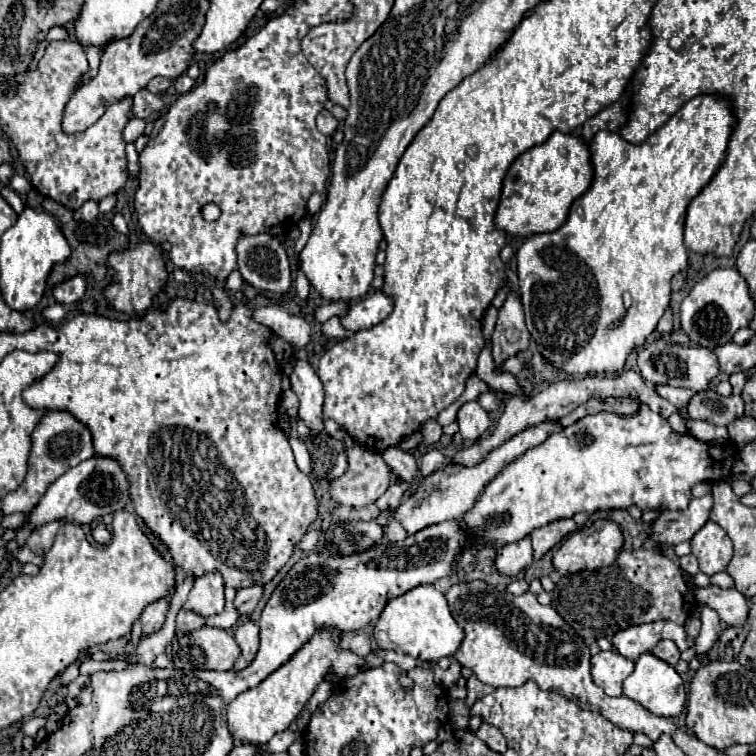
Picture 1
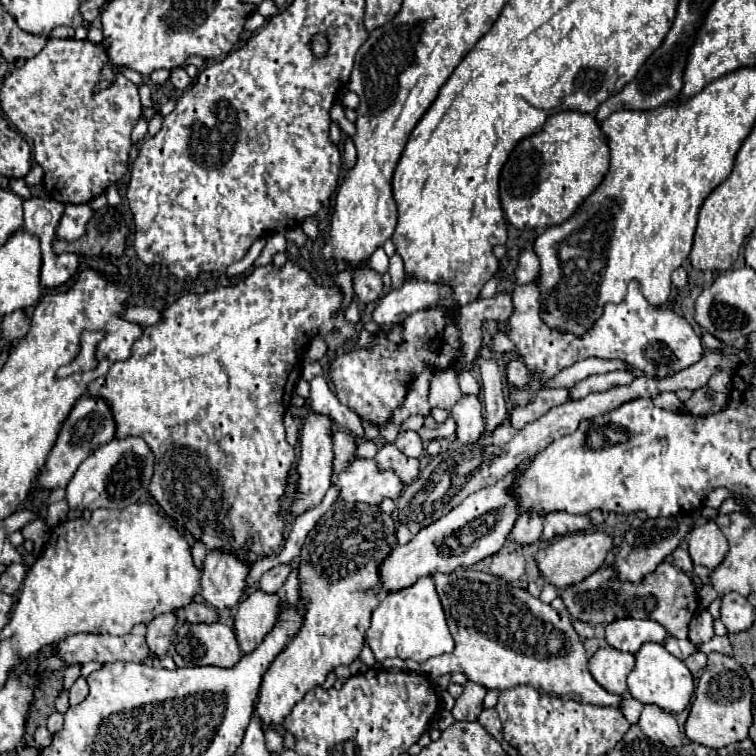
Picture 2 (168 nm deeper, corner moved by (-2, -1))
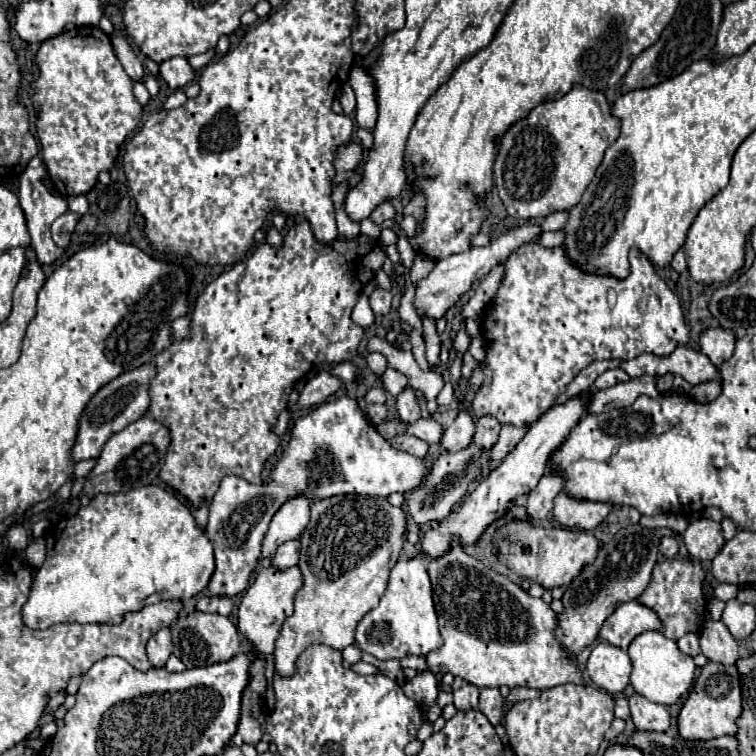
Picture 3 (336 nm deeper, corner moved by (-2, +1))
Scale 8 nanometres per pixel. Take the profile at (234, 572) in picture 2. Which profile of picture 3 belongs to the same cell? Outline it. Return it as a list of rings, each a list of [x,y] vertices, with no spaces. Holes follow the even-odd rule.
[[[339,397],[313,407],[309,413],[295,419],[291,439],[277,459],[269,481],[253,485],[235,475],[225,475],[221,479],[219,489],[211,497],[207,523],[207,535],[215,549],[215,573],[209,581],[209,593],[233,597],[247,589],[249,577],[259,563],[261,541],[269,521],[289,499],[305,495],[315,503],[347,493],[389,497],[391,493],[409,493],[417,489],[425,475],[425,459],[389,445],[353,397]]]

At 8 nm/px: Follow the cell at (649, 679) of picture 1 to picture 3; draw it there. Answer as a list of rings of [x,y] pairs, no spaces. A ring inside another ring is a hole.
[[[647,631],[635,637],[629,645],[629,657],[633,663],[631,685],[639,695],[647,697],[649,701],[655,701],[661,705],[673,705],[693,685],[693,677],[695,677],[693,657],[683,655],[677,647],[677,641],[667,639],[661,631]]]

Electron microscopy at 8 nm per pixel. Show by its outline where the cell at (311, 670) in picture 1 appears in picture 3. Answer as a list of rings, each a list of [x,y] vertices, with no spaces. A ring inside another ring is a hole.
[[[337,495],[337,497],[329,497],[323,501],[317,501],[311,505],[311,521],[305,527],[305,531],[301,533],[301,559],[299,559],[299,567],[303,571],[303,587],[299,589],[297,597],[295,597],[295,611],[291,617],[287,617],[287,621],[283,621],[279,637],[275,641],[275,671],[279,675],[291,675],[295,671],[295,661],[299,657],[301,651],[305,651],[309,645],[317,645],[317,643],[325,643],[333,649],[345,649],[347,645],[351,645],[355,641],[355,627],[357,623],[363,619],[365,613],[369,613],[381,599],[381,593],[387,589],[387,579],[389,579],[389,571],[393,569],[393,565],[399,559],[401,547],[403,547],[403,535],[405,535],[405,525],[407,525],[407,515],[401,507],[393,507],[387,499],[381,497],[363,497],[363,495]]]

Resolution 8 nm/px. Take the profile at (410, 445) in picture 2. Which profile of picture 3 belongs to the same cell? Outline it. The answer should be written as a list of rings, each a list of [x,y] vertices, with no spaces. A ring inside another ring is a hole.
[[[405,387],[399,395],[397,395],[397,411],[399,411],[399,419],[405,423],[413,423],[421,417],[421,409],[419,409],[419,401],[415,397],[413,387]]]

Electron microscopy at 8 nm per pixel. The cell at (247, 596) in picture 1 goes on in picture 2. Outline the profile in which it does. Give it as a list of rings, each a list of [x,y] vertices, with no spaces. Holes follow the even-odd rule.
[[[279,565],[279,567],[271,569],[271,571],[267,571],[259,579],[259,591],[263,591],[263,593],[277,593],[283,587],[289,571],[291,571],[289,565]]]

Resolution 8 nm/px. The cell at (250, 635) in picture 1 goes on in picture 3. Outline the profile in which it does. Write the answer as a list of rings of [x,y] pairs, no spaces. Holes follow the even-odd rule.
[[[299,565],[291,567],[291,569],[275,569],[271,567],[263,567],[255,581],[247,587],[247,591],[243,593],[243,599],[239,603],[239,611],[237,611],[237,629],[253,643],[253,647],[257,647],[261,653],[267,653],[268,660],[265,671],[267,677],[266,706],[269,711],[275,707],[275,695],[273,691],[272,681],[275,673],[273,649],[275,649],[275,639],[279,637],[279,629],[281,623],[285,621],[285,617],[289,617],[293,613],[293,599],[297,589],[303,585],[303,575]]]

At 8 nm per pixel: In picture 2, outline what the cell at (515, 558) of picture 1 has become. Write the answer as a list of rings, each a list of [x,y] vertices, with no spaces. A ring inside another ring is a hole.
[[[525,513],[515,521],[515,527],[509,537],[517,545],[531,545],[531,543],[539,543],[541,529],[543,529],[543,517]]]

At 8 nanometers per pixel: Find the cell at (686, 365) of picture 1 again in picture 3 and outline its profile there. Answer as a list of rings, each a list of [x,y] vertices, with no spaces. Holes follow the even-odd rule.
[[[527,243],[523,247],[519,247],[515,253],[509,255],[509,259],[503,263],[505,267],[505,275],[497,287],[497,293],[493,295],[491,303],[485,307],[483,311],[483,337],[485,337],[485,361],[483,361],[483,373],[485,373],[485,381],[479,387],[479,391],[475,393],[473,399],[473,415],[475,417],[485,417],[491,415],[495,417],[501,425],[515,425],[515,427],[525,427],[535,423],[553,403],[555,399],[563,393],[563,389],[575,379],[575,375],[585,369],[587,365],[591,365],[593,361],[603,361],[603,359],[635,359],[641,353],[655,353],[655,355],[669,355],[679,343],[687,343],[689,341],[689,329],[685,325],[685,317],[681,311],[681,303],[677,299],[677,295],[667,287],[667,283],[657,275],[655,267],[651,265],[651,261],[647,261],[647,257],[643,257],[643,253],[639,253],[639,249],[631,249],[631,257],[629,257],[629,275],[625,279],[617,279],[611,275],[597,275],[597,273],[583,273],[583,269],[579,269],[579,265],[571,265],[571,261],[567,261],[567,255],[563,253],[563,245],[559,247],[543,247],[539,243]]]

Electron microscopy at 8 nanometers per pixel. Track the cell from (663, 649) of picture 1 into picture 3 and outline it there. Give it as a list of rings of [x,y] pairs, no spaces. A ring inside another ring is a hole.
[[[687,633],[685,637],[681,637],[681,639],[677,641],[677,645],[679,645],[679,649],[681,649],[685,655],[691,655],[691,657],[695,657],[695,655],[701,653],[697,633]]]

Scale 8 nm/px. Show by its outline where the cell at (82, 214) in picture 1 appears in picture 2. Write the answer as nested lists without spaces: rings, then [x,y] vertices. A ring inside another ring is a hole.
[[[87,203],[67,205],[57,227],[57,239],[63,239],[63,241],[79,239],[85,233],[85,225],[91,217],[93,217],[93,209]]]

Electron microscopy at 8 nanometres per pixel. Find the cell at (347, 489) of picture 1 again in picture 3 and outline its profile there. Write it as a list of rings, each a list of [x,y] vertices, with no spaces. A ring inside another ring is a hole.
[[[399,435],[399,437],[395,437],[391,441],[391,445],[401,449],[401,451],[407,451],[407,453],[411,453],[415,457],[425,457],[427,447],[429,447],[425,441],[419,441],[417,437],[411,437],[411,435]]]

